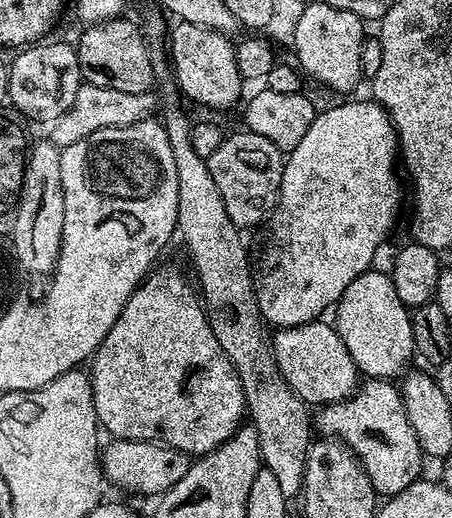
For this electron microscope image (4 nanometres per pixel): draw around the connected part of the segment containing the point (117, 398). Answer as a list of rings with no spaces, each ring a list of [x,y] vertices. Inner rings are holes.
[[[160,268],[147,275],[131,294],[124,310],[120,310],[120,318],[116,318],[89,361],[92,402],[99,425],[105,431],[107,428],[111,437],[152,440],[197,458],[232,438],[247,415],[246,399],[240,378],[232,362],[228,362],[228,354],[224,354],[192,284],[190,289],[189,282],[178,276],[176,269]]]

